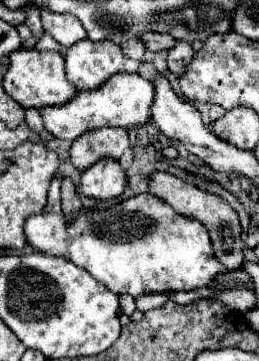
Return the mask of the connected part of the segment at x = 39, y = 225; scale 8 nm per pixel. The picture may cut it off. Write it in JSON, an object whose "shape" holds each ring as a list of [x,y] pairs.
{"shape":[[[55,175],[49,187],[49,201],[45,209],[25,223],[25,235],[27,243],[39,249],[47,255],[61,255],[69,261],[77,263],[79,267],[87,269],[93,277],[101,279],[113,293],[123,295],[129,293],[133,297],[145,295],[145,293],[163,293],[163,291],[193,291],[203,287],[213,287],[215,277],[219,273],[225,273],[221,263],[217,263],[211,247],[211,239],[201,223],[195,223],[193,219],[181,219],[181,215],[173,215],[169,207],[165,207],[161,201],[157,201],[151,193],[135,195],[123,205],[117,205],[113,209],[105,211],[81,211],[79,219],[73,223],[65,223],[65,217],[61,215],[61,177]]]}

